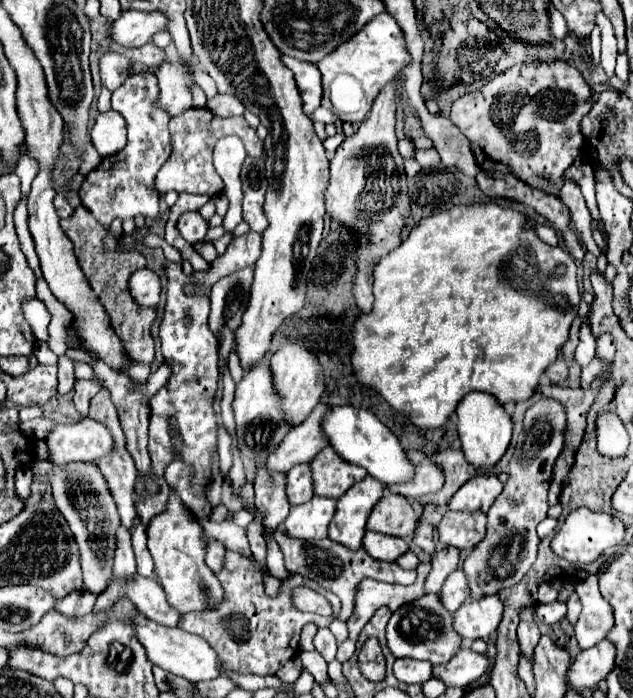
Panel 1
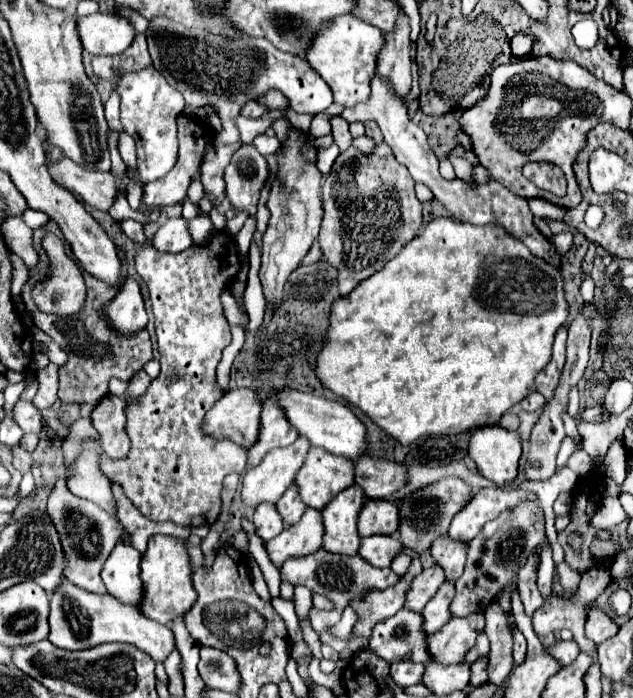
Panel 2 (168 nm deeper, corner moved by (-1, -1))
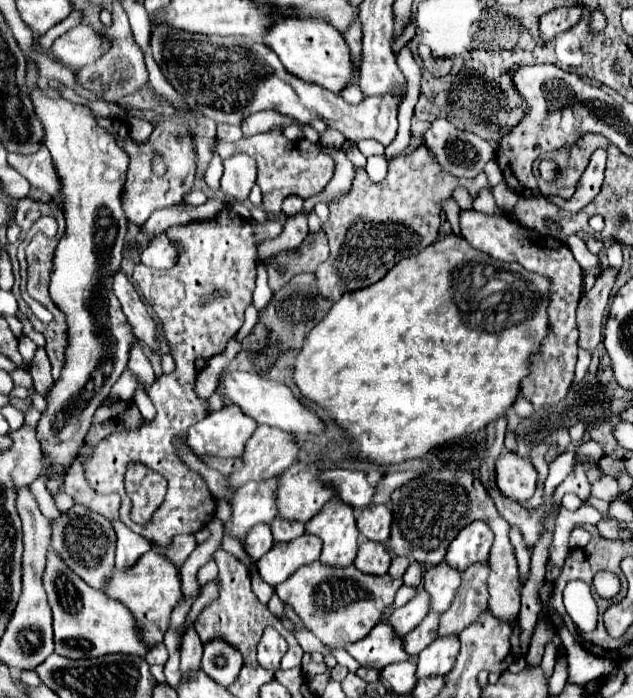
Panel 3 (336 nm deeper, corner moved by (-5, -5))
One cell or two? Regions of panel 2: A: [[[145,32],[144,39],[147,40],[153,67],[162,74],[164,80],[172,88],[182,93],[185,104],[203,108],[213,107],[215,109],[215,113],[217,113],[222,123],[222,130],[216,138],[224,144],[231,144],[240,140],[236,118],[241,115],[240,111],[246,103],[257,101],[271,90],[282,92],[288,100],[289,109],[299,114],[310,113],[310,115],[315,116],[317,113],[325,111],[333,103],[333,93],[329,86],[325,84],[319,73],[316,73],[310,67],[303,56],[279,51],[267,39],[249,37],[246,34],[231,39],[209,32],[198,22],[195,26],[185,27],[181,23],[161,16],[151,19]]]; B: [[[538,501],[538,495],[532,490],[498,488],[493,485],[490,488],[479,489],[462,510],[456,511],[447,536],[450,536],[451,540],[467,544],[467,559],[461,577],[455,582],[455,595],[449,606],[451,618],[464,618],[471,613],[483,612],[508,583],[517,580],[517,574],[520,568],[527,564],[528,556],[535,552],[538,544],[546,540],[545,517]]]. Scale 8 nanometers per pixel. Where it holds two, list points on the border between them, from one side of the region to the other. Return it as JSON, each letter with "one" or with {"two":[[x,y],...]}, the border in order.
{"A":"one","B":{"two":[[537,502],[521,501],[514,508],[504,510],[496,518],[490,520],[467,544]]}}

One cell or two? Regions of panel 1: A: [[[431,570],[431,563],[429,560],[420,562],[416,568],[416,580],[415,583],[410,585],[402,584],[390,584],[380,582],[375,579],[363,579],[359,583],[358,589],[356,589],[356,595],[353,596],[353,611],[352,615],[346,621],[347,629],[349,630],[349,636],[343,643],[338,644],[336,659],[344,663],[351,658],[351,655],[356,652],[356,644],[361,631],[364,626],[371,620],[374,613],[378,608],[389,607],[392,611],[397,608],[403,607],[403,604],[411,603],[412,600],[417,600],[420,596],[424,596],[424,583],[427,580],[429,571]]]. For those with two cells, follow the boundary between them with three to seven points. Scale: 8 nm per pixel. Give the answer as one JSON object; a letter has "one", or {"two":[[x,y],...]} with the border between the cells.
{"A":"one"}

